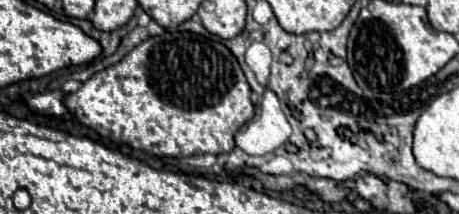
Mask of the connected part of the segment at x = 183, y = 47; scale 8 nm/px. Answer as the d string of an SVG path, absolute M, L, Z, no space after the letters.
M165 31L165 41L161 37L143 41L121 63L103 73L95 73L79 91L69 93L65 97L65 107L79 123L99 133L107 133L115 143L153 153L157 157L177 159L233 151L233 135L255 115L251 87L247 85L235 55L223 43L189 31Z

